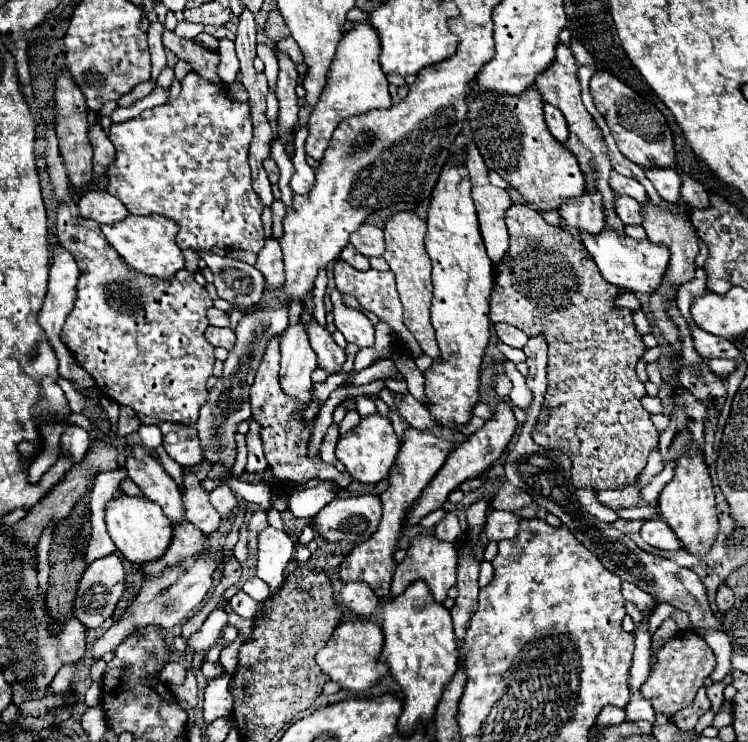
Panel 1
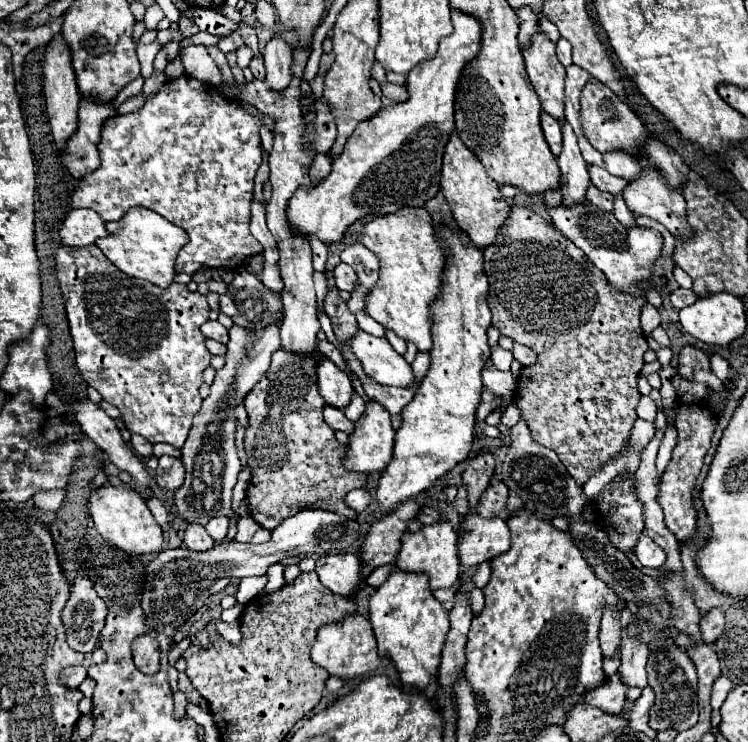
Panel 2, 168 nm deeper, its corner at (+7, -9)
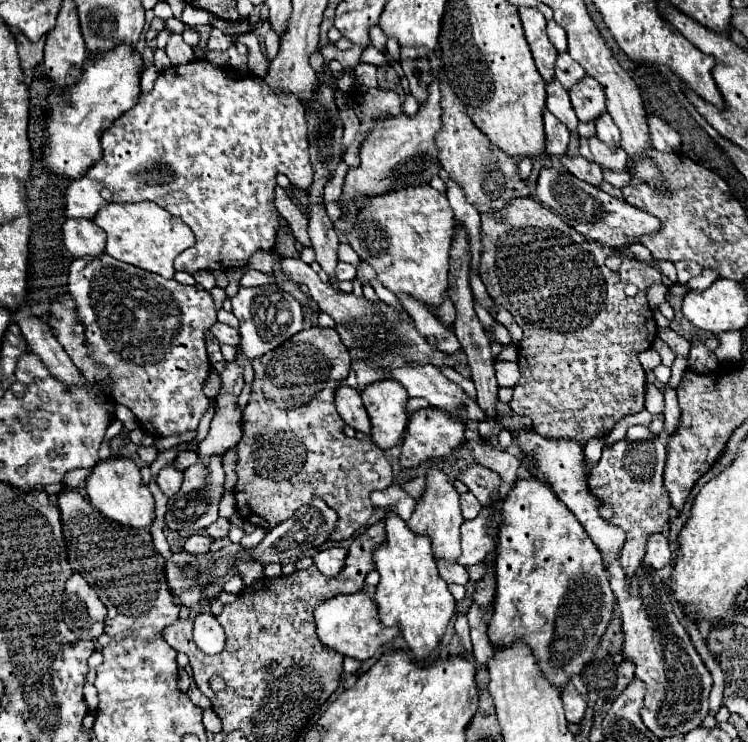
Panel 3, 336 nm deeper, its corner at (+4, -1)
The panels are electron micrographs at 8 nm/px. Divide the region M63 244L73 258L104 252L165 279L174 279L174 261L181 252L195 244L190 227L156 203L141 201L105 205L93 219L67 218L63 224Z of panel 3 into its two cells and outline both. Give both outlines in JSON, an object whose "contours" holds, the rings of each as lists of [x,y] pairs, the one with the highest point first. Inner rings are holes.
{"contours":[[[[151,201],[105,205],[92,221],[106,233],[108,255],[165,279],[174,279],[176,257],[195,244],[194,233],[188,225]]],[[[67,218],[63,244],[73,258],[100,255],[105,252],[106,233],[92,219]]]]}

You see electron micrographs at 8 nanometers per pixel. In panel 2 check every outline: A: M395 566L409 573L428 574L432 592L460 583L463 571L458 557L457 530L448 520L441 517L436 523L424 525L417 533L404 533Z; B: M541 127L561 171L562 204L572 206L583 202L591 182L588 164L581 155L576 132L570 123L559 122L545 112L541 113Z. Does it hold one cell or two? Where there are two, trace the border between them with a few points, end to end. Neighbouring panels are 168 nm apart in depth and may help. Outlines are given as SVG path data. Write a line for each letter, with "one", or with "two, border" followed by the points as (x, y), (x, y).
A: one
B: two, border (561, 122), (562, 147), (558, 157)

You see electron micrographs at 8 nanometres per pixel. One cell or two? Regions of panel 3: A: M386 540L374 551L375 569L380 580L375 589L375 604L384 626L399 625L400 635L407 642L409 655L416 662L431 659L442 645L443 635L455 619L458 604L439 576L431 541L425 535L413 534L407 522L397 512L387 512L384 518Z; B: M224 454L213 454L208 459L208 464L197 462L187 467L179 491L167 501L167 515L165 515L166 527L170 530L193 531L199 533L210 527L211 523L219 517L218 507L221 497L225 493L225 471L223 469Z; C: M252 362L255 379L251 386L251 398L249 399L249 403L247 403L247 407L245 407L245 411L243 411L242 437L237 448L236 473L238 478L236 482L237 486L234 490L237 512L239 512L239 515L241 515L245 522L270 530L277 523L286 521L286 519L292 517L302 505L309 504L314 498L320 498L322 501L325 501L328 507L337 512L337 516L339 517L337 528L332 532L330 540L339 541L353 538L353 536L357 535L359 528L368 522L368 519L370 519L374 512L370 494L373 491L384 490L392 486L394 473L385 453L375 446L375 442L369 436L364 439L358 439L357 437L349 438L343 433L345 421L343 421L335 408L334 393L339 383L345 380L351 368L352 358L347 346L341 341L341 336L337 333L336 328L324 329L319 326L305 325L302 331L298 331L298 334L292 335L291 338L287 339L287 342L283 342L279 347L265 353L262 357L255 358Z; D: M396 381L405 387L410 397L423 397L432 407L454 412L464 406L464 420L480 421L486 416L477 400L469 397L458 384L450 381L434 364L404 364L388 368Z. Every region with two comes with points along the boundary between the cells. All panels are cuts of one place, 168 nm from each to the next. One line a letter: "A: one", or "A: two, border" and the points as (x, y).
A: one
B: one
C: one
D: one

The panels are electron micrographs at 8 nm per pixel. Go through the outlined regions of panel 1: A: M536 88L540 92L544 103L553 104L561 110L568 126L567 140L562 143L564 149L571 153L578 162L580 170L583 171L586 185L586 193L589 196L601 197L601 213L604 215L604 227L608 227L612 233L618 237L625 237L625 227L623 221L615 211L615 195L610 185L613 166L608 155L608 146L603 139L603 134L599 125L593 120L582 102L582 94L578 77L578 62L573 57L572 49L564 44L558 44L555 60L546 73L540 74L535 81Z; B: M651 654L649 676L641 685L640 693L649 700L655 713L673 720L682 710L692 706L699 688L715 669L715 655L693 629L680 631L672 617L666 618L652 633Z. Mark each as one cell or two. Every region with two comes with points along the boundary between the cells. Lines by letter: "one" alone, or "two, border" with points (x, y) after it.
A: one
B: two, border (679, 630), (675, 635), (658, 646), (652, 654)

